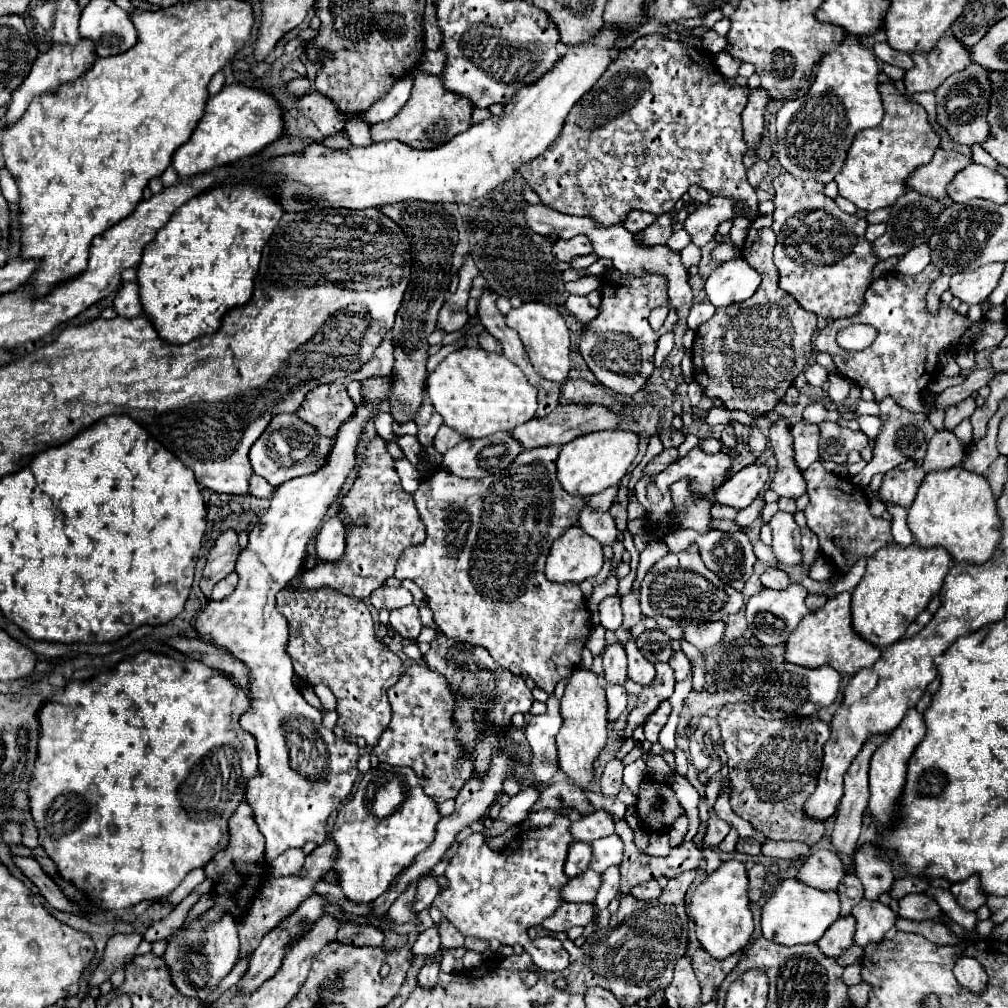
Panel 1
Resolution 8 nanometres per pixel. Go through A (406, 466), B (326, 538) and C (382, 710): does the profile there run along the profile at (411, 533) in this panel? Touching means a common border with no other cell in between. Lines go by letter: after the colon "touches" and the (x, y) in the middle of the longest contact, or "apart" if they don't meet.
A: touches (400, 479)
B: touches (344, 539)
C: touches (327, 587)

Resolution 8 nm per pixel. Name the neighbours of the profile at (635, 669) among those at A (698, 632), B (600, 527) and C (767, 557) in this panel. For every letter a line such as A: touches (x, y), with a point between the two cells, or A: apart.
A: apart
B: apart
C: apart

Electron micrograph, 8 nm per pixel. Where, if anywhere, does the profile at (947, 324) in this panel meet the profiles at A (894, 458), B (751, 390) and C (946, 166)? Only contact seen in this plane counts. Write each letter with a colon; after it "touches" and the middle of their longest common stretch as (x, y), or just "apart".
A: touches (902, 407)
B: touches (813, 341)
C: apart

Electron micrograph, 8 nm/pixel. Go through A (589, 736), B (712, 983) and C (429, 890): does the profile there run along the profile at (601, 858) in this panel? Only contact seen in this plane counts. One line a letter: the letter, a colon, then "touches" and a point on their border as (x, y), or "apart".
A: apart
B: apart
C: apart

